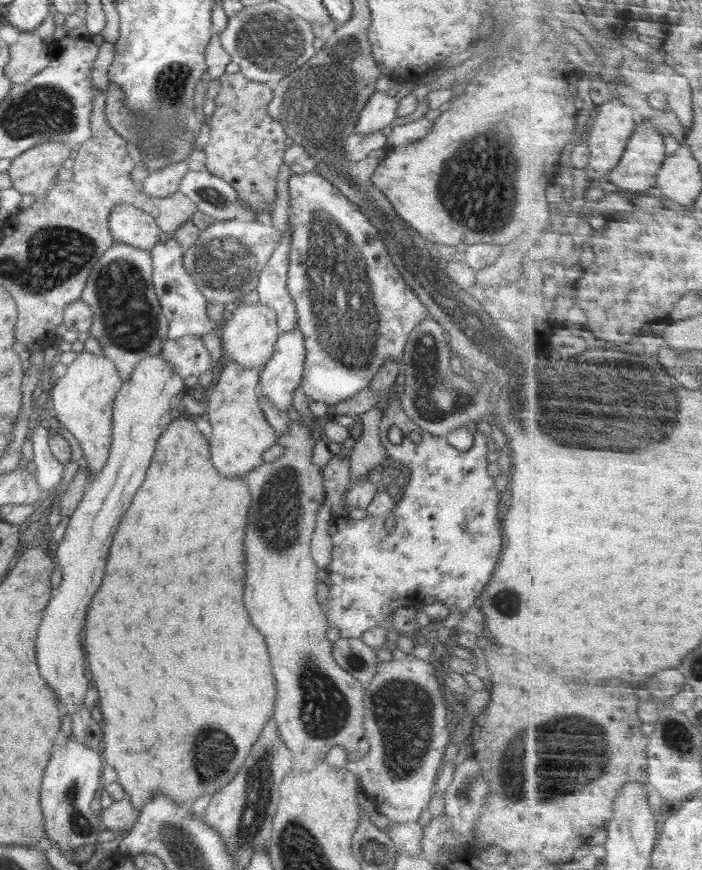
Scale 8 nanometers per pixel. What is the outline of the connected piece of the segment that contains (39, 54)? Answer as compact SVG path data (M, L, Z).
M19 32L17 41L9 46L9 61L4 74L11 84L28 82L50 62L50 48L37 33Z

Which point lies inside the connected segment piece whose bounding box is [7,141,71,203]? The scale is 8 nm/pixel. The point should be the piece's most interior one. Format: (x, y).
(33, 172)

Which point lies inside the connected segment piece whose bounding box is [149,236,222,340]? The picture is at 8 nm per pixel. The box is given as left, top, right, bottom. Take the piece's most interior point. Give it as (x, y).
(184, 306)

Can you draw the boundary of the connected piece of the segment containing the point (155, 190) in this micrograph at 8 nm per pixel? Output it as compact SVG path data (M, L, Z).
M190 160L180 161L147 173L142 180L144 192L152 198L164 198L179 190L183 176L189 171Z

